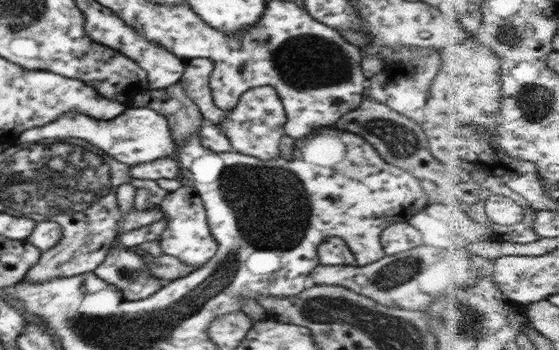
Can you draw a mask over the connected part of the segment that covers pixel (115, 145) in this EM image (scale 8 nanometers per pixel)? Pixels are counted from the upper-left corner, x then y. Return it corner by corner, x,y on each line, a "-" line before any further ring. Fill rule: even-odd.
139,107
139,109
127,109
119,117
111,121
93,119
81,113
65,113
57,121
33,129
26,129
18,137
16,145
42,143
45,139
65,139
69,137
81,137
89,143
97,145
113,159
131,166
140,163
149,163
161,160
163,157
171,158
175,152
175,144
171,135
167,119
159,115
153,109

